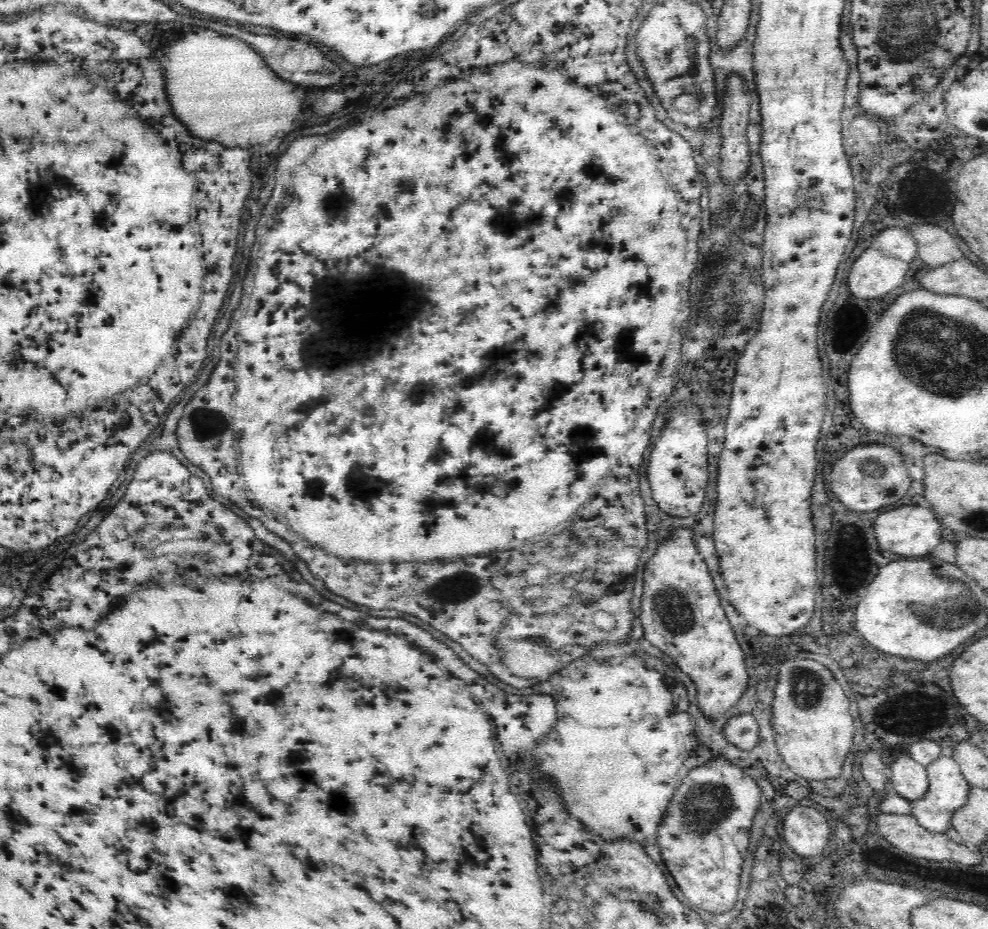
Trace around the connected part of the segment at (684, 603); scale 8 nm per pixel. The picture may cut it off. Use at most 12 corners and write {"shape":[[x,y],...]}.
{"shape":[[690,530],[646,566],[644,638],[704,717],[744,693],[744,650]]}

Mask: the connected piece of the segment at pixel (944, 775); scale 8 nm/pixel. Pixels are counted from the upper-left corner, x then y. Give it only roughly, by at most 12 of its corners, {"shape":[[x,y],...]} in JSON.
{"shape":[[952,757],[926,766],[928,792],[912,801],[920,826],[944,833],[972,787]]}

